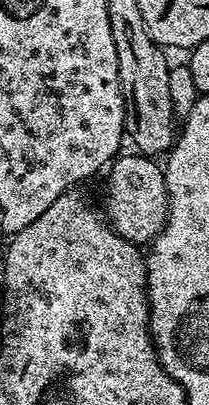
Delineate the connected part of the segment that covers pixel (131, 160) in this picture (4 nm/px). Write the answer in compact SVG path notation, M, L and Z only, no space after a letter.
M143 154L135 155L121 155L111 165L107 173L108 197L105 198L104 204L108 207L106 219L119 236L134 245L147 246L164 228L168 217L168 191L163 167L159 163L156 165L155 159Z

